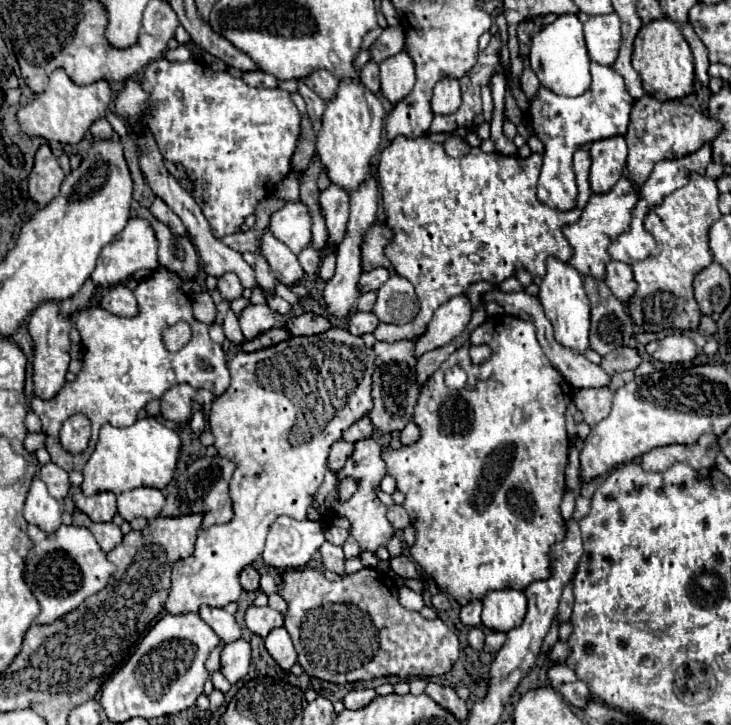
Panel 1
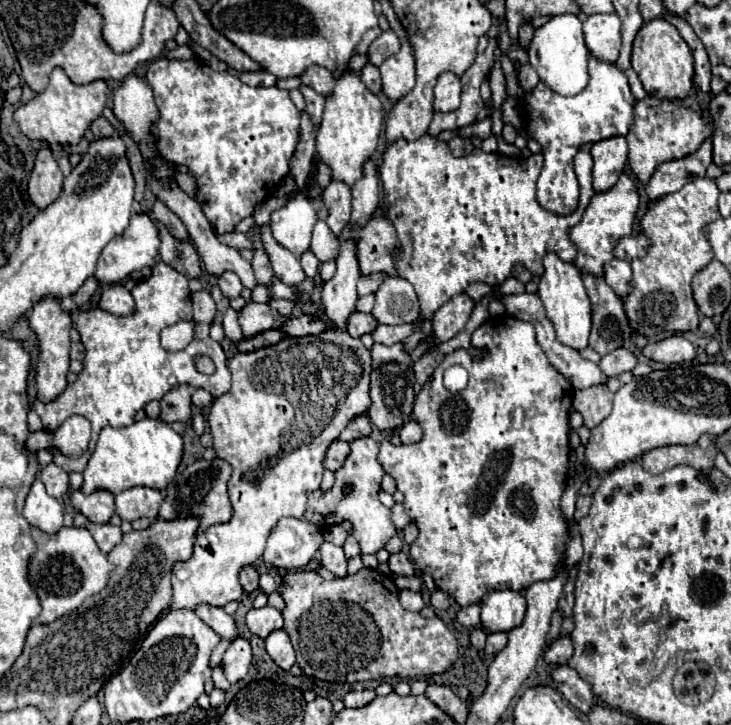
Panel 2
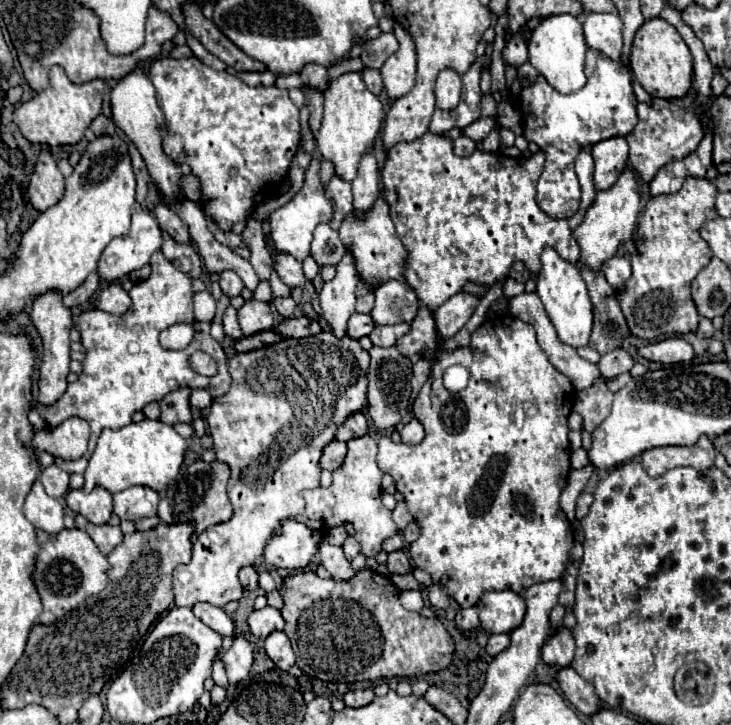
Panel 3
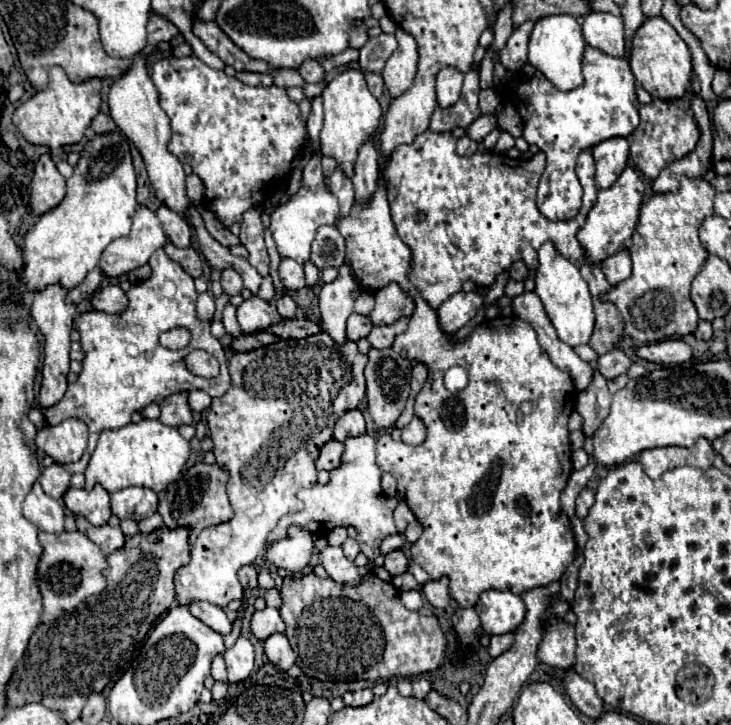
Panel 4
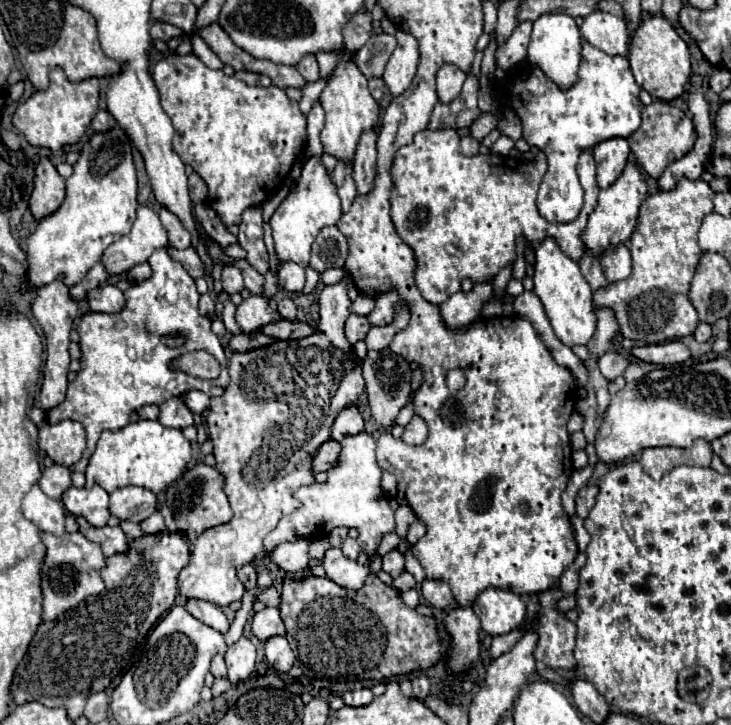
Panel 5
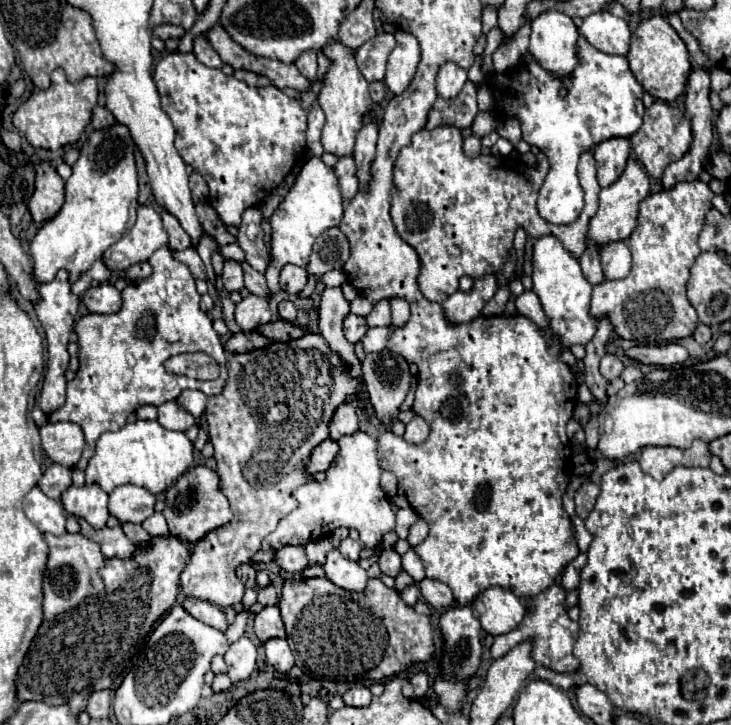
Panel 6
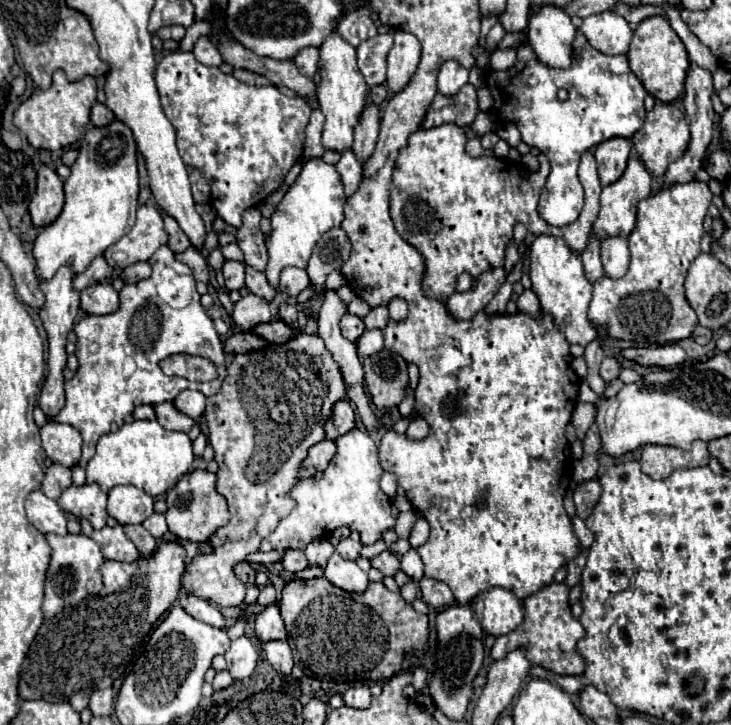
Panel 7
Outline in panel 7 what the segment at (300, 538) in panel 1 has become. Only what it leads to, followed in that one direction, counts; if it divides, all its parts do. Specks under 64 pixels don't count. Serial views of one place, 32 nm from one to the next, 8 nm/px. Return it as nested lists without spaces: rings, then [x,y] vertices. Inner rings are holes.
[[[288,548],[282,556],[282,562],[280,562],[288,572],[300,572],[304,568],[308,568],[308,560],[304,556],[304,550],[294,550],[294,548]]]

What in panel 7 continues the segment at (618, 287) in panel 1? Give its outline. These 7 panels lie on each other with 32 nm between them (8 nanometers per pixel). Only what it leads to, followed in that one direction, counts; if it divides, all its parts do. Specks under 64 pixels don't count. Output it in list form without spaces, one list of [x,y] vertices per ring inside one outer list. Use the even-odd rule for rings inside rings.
[[[606,238],[602,240],[602,266],[604,274],[612,278],[624,276],[628,272],[628,260],[630,260],[630,250],[628,250],[628,240],[626,238]]]

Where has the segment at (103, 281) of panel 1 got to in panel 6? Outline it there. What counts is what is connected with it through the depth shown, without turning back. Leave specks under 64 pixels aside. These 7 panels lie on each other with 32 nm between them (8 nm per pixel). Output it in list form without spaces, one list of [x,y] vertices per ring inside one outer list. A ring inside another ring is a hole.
[[[140,206],[132,230],[126,236],[122,236],[116,244],[112,244],[104,252],[102,260],[110,270],[122,272],[132,264],[146,262],[154,250],[166,244],[168,244],[168,234],[162,226],[160,214],[150,206]]]

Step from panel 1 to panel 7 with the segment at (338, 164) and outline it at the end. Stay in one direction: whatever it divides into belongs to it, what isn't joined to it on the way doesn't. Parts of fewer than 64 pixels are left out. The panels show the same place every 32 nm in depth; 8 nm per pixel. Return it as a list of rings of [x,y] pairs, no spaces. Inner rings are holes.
[[[334,32],[322,44],[320,64],[324,64],[324,66],[320,70],[322,80],[318,84],[318,104],[326,116],[326,124],[322,130],[322,144],[326,150],[344,154],[346,150],[352,150],[354,126],[358,124],[358,118],[368,102],[368,86],[356,66],[356,50],[346,40],[342,40],[338,32]]]

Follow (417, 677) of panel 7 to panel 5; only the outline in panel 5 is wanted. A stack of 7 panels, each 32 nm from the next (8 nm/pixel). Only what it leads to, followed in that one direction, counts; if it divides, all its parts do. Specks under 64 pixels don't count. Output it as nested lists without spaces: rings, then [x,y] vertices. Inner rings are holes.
[[[418,676],[412,680],[412,686],[414,686],[414,696],[418,700],[424,700],[428,694],[430,694],[430,682],[426,676]]]

